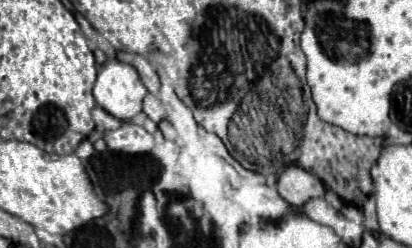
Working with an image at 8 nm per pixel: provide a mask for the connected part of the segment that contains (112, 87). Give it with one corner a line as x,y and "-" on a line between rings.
108,59
98,69
98,79
94,83
96,105
108,109
112,117
128,121
142,111
142,99
146,87
142,85
136,69
122,61

